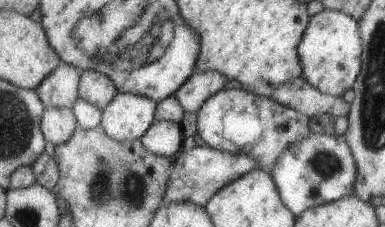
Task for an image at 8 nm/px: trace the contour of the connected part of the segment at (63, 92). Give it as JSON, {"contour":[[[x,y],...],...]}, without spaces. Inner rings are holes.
{"contour":[[[60,62],[35,88],[43,106],[70,109],[78,97],[81,73],[81,69]]]}

